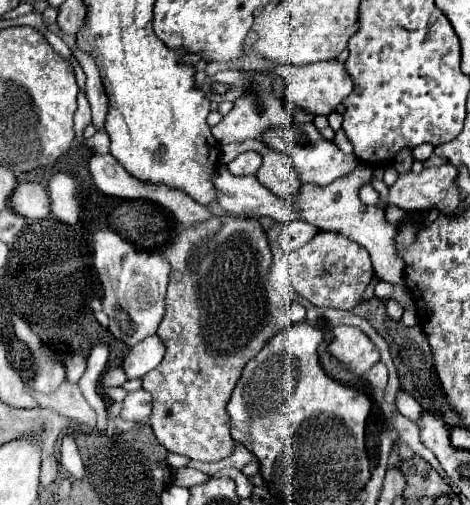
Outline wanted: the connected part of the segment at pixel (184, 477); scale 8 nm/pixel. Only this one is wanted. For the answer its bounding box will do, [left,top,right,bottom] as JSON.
[174,468,208,488]

